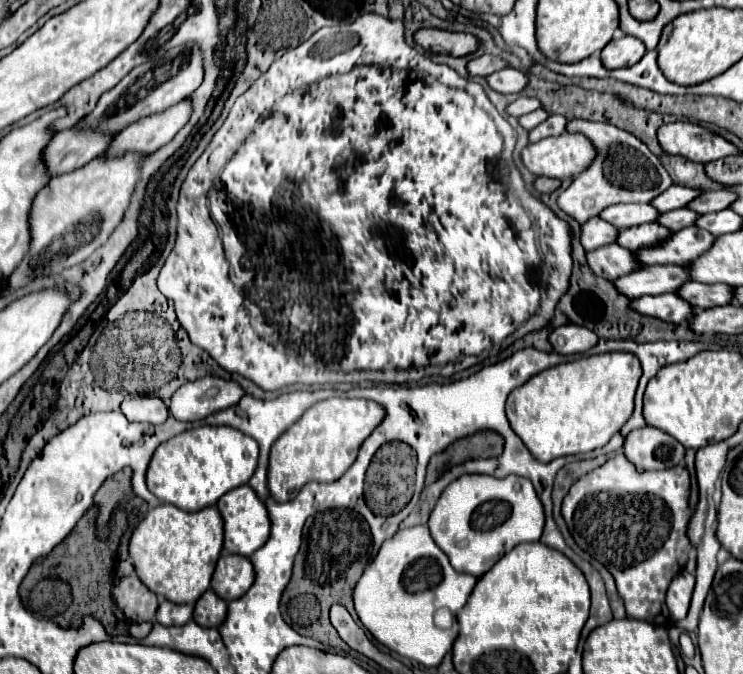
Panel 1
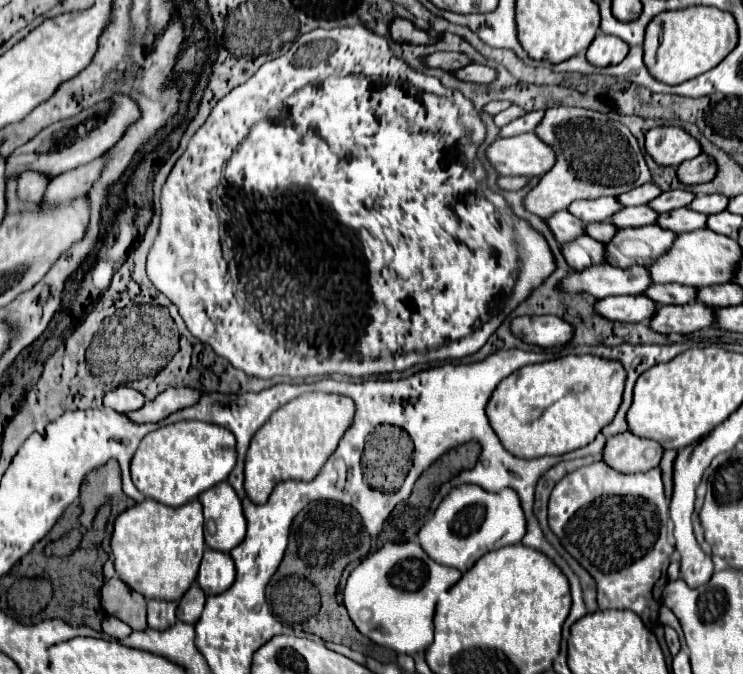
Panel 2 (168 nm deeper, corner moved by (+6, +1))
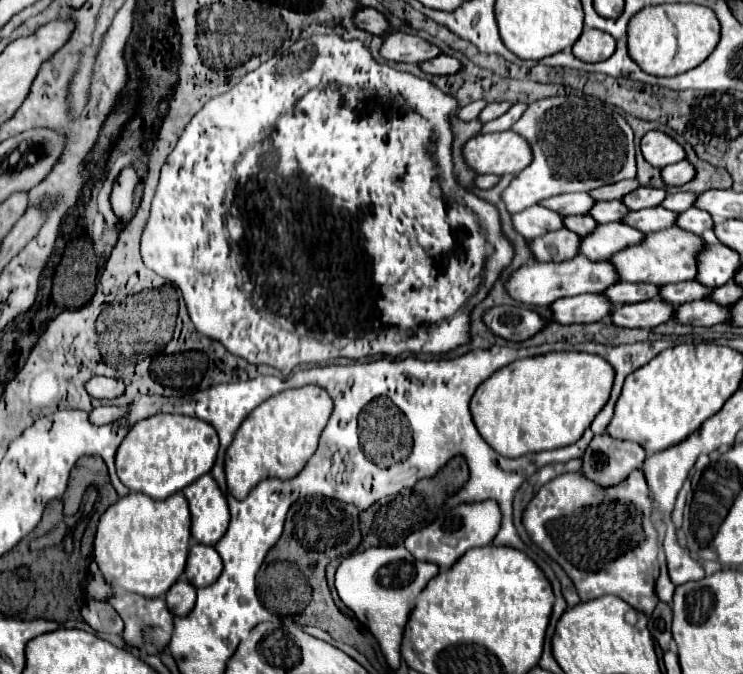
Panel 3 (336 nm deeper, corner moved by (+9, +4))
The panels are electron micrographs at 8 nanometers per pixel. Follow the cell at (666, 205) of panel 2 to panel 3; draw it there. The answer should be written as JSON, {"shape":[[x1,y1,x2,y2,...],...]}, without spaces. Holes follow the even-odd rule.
{"shape":[[639,187,633,193,629,193,623,203,629,205,631,211,639,211,639,209,649,209,649,207,657,207,661,205,661,201,667,197,667,191,663,189,653,189,653,187]]}

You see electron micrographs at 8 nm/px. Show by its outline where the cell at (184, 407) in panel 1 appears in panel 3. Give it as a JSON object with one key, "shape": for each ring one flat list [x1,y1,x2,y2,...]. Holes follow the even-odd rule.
{"shape":[[103,405,103,407,97,407,91,411,91,421,95,425,107,425,107,423,115,423,123,417,127,417,127,407,109,407,109,405]]}

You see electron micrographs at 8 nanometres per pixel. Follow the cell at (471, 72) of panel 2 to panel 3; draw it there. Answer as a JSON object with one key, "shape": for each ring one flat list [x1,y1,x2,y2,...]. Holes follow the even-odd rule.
{"shape":[[441,55,441,57,435,57,433,61,425,61,419,67,425,73,431,73,431,75,455,75,455,73,459,73,463,69,459,59,449,57,449,55]]}

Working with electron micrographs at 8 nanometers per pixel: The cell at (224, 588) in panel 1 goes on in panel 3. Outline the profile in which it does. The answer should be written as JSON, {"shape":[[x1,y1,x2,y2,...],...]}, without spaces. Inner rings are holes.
{"shape":[[193,543,187,557,187,569,185,577,193,587,207,587,213,585,219,575,223,573,223,561,215,547]]}

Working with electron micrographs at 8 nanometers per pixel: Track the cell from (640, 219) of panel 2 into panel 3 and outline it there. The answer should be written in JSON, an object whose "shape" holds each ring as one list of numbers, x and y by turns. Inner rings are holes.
{"shape":[[597,201,589,215,597,223,611,223,611,221,623,221,627,217,629,209,627,205,621,205,621,201]]}

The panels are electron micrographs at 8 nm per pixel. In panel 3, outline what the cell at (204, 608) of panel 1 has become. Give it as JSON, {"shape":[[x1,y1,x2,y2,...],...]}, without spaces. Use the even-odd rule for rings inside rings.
{"shape":[[181,577,173,589,169,589,167,593,167,605,169,611,175,617,185,617,189,615,189,611,195,607,195,599,197,599,197,591,193,585,189,585,189,581,185,577]]}

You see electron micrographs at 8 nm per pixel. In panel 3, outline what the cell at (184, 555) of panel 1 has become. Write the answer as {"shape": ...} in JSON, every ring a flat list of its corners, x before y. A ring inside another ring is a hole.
{"shape":[[129,493,99,519,93,559,105,581,123,593,163,597,183,575,191,541,191,513,183,493,155,501,143,493]]}

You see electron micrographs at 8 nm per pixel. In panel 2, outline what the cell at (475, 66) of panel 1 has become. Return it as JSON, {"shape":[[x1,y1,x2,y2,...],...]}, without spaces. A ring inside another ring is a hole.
{"shape":[[434,52,434,54,424,56,422,62,428,68,440,68,440,70,446,70,446,72,454,72,454,70,470,64,468,56,460,54,460,52]]}

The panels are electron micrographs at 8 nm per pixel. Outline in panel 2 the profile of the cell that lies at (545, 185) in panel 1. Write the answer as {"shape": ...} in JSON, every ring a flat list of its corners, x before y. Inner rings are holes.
{"shape":[[518,176,518,178,498,178,498,186,502,188,502,190,520,190,520,188,524,188,526,186,526,182,528,182,528,178,524,178,524,176]]}

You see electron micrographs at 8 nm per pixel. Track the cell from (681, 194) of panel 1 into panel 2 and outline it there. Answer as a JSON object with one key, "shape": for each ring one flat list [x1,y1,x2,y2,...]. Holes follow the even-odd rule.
{"shape":[[648,182,640,188,634,188,632,192,624,192,624,196,616,196,616,200,620,200,622,206,640,206,640,204,648,204,660,192,662,190,654,182]]}

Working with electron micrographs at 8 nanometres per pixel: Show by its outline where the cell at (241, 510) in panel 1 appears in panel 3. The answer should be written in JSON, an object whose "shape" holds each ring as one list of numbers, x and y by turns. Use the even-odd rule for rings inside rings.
{"shape":[[211,475,197,479,193,485,183,489,191,509,191,537,193,543,217,545,217,541,229,529,231,513,227,497,219,489]]}

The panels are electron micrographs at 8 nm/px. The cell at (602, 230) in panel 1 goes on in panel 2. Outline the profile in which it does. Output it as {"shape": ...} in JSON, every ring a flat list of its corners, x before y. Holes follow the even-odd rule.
{"shape":[[568,210,556,212,556,216,544,218,544,222,548,224,548,228,554,234,558,244,566,244,566,242,574,240,576,236,584,234,584,222,578,220,576,216,572,216]]}

